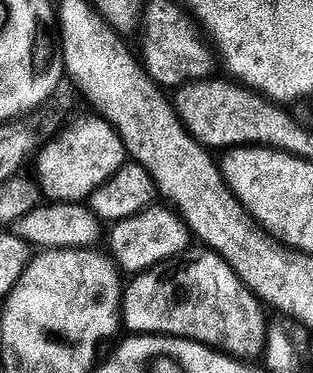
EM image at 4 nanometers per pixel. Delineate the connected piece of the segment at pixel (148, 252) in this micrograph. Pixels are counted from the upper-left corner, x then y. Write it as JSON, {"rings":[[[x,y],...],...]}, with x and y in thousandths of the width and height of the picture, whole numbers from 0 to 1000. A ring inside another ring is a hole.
{"rings":[[[543,555],[508,558],[466,560],[460,571],[441,571],[438,579],[396,592],[371,592],[351,606],[348,646],[355,635],[358,678],[351,686],[396,735],[454,737],[543,702],[534,700],[543,689],[591,676],[597,654],[613,654],[617,627],[581,582]]]}

